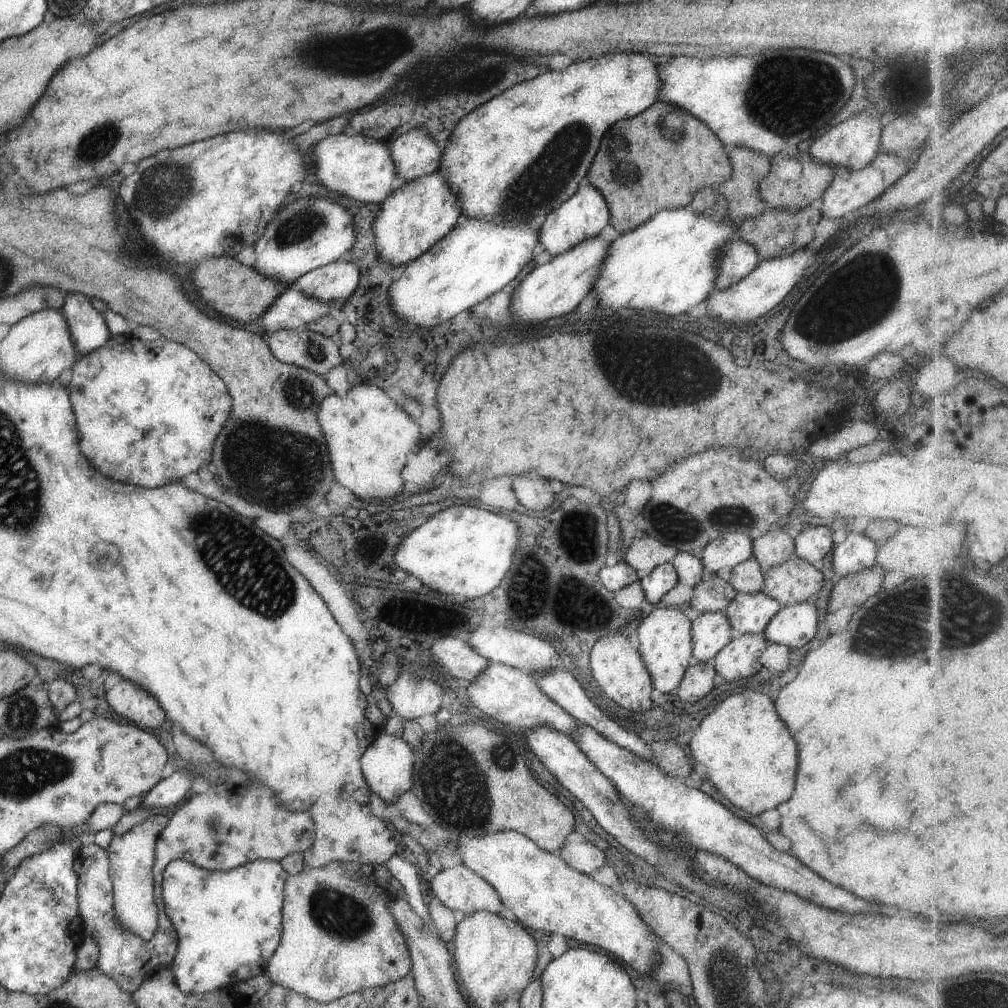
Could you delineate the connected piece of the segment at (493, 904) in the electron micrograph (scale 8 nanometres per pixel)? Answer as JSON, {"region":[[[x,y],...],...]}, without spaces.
{"region":[[[463,863],[436,871],[429,881],[433,895],[458,916],[475,911],[499,915],[504,908],[493,887]]]}

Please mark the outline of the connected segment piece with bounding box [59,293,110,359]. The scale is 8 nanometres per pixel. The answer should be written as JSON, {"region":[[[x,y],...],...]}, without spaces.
{"region":[[[67,294],[59,311],[65,317],[69,336],[73,340],[75,359],[99,348],[110,337],[102,314],[93,308],[84,294]]]}

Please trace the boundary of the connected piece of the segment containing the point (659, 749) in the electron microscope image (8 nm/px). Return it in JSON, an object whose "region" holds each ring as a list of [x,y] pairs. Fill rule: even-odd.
{"region":[[[657,740],[651,743],[651,756],[658,769],[665,775],[685,780],[694,763],[687,758],[683,748],[673,740]]]}

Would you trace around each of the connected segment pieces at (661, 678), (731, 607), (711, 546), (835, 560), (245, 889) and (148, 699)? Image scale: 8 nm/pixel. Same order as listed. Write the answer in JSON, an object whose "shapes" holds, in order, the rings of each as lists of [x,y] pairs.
{"shapes":[[[[657,607],[643,618],[637,628],[639,652],[650,675],[652,688],[672,696],[681,682],[685,667],[692,663],[691,622],[679,607]]],[[[761,591],[753,594],[736,593],[723,609],[734,635],[761,634],[765,625],[781,608],[776,600],[767,598]]],[[[746,533],[720,534],[702,548],[699,562],[713,575],[719,568],[733,568],[749,559],[751,546],[752,540]]],[[[847,531],[843,542],[833,548],[831,569],[834,578],[855,574],[873,566],[878,546],[877,542],[873,542],[863,533]]],[[[183,859],[172,860],[163,869],[163,880],[161,880],[161,898],[164,904],[165,916],[171,920],[171,926],[176,934],[176,950],[173,955],[173,960],[169,964],[169,970],[173,973],[175,984],[181,992],[186,995],[205,994],[209,991],[230,990],[233,985],[241,981],[253,978],[257,974],[264,974],[266,964],[273,954],[273,951],[279,944],[280,934],[282,931],[282,896],[283,885],[285,882],[286,872],[283,870],[279,862],[265,859],[255,859],[251,862],[239,865],[237,868],[232,868],[227,871],[211,871],[199,868],[190,862]]],[[[121,679],[105,694],[109,708],[141,730],[150,731],[164,721],[165,714],[157,700],[129,680]]]]}

